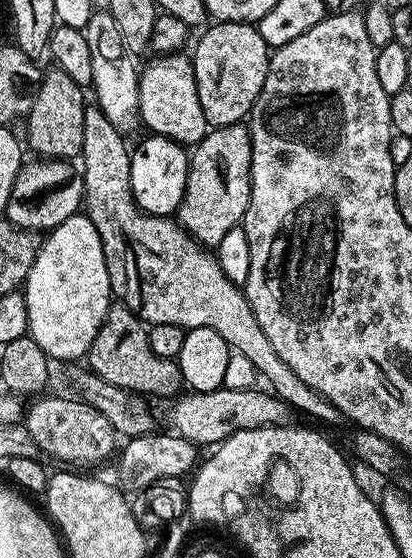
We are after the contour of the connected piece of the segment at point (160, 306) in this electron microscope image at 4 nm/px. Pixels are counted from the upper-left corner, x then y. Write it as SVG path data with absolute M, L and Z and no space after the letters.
M89 106L85 109L83 118L83 150L79 157L79 171L85 183L85 199L83 212L95 224L95 229L102 238L105 251L107 272L110 274L112 287L119 293L120 299L127 305L129 311L136 312L138 320L146 325L170 324L183 329L210 328L229 344L234 353L244 356L253 364L258 377L267 383L268 391L282 400L294 413L302 412L313 420L322 420L325 424L333 424L339 420L339 414L323 394L311 390L305 382L300 381L295 370L275 354L275 346L267 342L267 334L259 326L255 314L249 305L244 291L223 274L216 255L198 244L176 219L168 216L152 216L147 214L135 202L131 194L131 155L130 145L121 132L102 114L101 109Z

